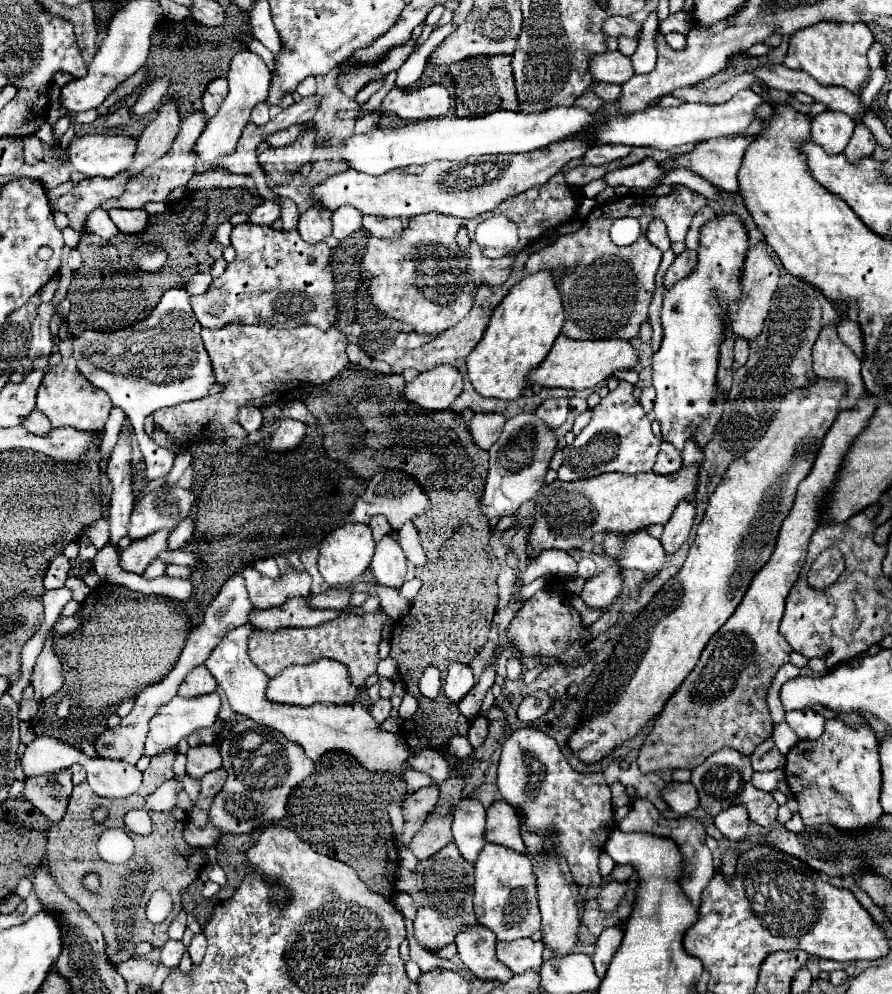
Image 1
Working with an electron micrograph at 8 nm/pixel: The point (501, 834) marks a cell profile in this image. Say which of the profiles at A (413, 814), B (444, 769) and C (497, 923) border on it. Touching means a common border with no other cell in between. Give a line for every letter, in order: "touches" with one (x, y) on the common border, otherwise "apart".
A: apart
B: apart
C: touches (507, 847)

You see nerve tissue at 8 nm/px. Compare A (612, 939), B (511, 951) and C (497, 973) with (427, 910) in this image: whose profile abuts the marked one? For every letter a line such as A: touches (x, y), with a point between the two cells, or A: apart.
A: apart
B: apart
C: touches (461, 928)

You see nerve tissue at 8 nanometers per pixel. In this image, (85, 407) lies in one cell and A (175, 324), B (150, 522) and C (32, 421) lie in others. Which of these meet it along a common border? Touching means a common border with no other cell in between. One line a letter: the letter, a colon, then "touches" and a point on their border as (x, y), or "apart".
A: touches (86, 377)
B: apart
C: touches (45, 415)

